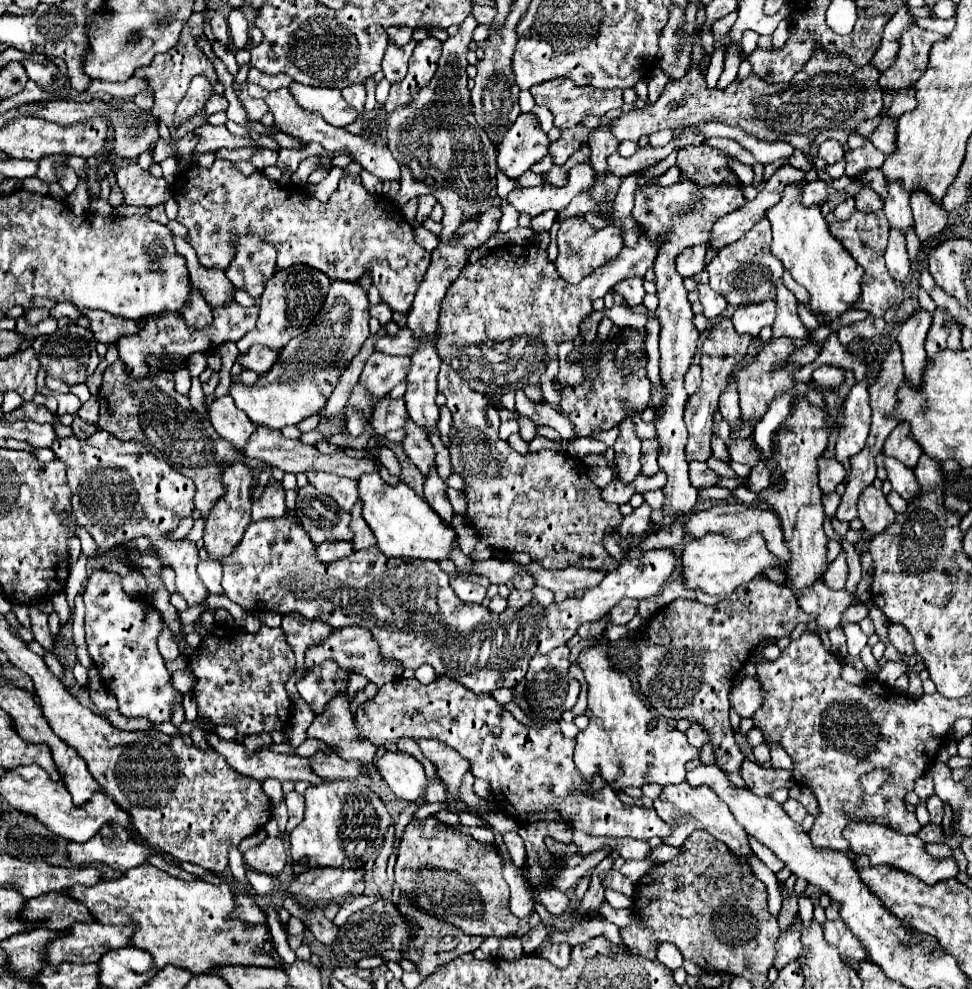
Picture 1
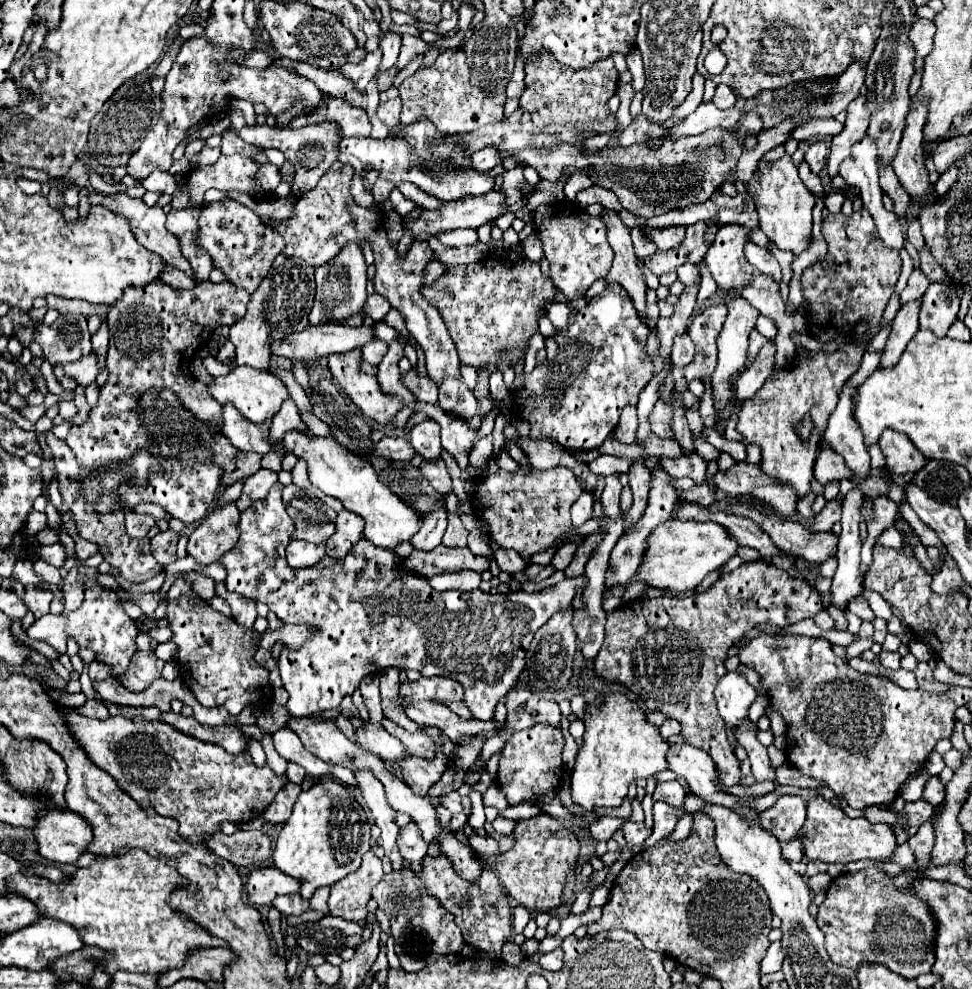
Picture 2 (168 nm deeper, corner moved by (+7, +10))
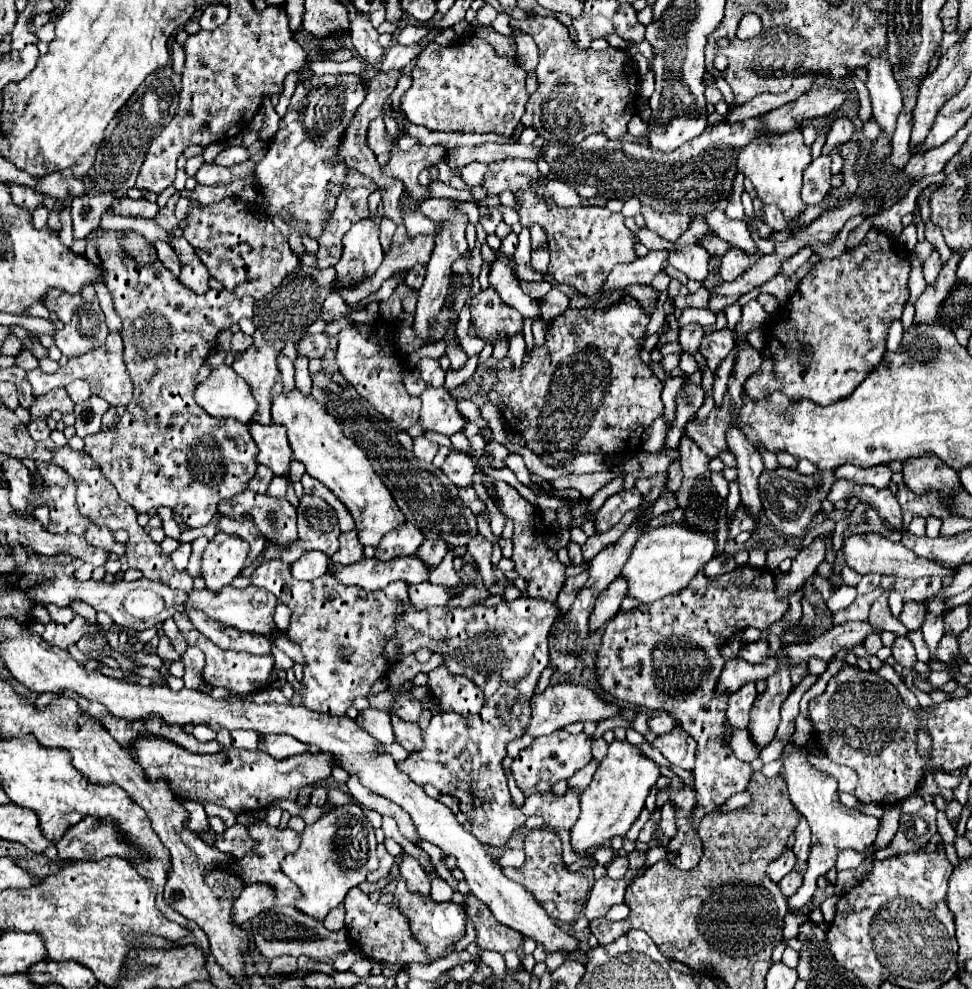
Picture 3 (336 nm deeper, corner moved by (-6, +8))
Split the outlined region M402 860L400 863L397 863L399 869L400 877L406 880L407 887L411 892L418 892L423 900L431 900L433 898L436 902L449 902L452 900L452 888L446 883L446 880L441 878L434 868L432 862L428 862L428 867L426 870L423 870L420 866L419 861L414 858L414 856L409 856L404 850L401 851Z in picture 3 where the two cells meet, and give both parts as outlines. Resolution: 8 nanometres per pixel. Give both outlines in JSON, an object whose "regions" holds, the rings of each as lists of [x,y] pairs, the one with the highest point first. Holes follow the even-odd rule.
{"regions":[[[[404,850],[401,852],[402,860],[397,863],[400,868],[399,876],[406,880],[407,887],[411,892],[418,892],[423,900],[431,900],[429,876],[414,856],[409,856]]],[[[428,862],[428,867],[425,870],[430,880],[430,895],[436,902],[449,902],[452,900],[452,888],[446,883],[446,880],[441,878],[434,868],[432,862]]]]}

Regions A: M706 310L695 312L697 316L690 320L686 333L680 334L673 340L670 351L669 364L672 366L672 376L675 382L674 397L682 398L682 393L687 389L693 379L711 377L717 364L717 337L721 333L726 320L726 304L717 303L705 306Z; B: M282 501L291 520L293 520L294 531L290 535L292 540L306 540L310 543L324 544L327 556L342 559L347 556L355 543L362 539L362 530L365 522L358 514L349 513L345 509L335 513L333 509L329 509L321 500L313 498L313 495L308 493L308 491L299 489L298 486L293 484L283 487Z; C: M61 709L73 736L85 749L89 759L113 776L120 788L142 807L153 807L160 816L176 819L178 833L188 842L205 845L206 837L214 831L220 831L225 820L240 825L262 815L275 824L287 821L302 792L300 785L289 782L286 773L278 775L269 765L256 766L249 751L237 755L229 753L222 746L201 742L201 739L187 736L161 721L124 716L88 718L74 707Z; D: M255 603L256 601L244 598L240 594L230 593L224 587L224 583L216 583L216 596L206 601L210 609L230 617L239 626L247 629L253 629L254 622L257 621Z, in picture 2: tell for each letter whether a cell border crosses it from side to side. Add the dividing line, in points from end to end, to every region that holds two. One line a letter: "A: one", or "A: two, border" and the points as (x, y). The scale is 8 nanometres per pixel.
A: two, border (686, 333), (693, 343), (692, 360), (686, 365), (672, 367)
B: two, border (338, 513), (334, 520), (332, 533), (324, 543)
C: two, border (288, 781), (266, 806), (262, 815)
D: two, border (216, 596), (219, 595), (227, 602), (231, 610), (230, 617)

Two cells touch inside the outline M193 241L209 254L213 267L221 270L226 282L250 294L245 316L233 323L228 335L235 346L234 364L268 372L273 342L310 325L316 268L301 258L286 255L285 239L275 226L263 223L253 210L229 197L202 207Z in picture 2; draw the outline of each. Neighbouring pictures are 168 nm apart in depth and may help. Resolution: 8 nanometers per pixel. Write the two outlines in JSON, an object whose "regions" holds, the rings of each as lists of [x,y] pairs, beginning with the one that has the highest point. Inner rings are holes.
{"regions":[[[[229,197],[220,202],[204,205],[197,220],[197,233],[193,236],[194,245],[209,254],[213,267],[221,272],[233,286],[246,290],[250,295],[261,285],[273,261],[284,253],[285,239],[278,230],[263,223],[253,210]]],[[[281,253],[275,258],[273,267],[267,273],[266,278],[255,290],[255,293],[250,295],[245,316],[234,322],[233,326],[230,327],[228,340],[235,346],[234,364],[250,366],[251,368],[268,372],[269,360],[272,355],[270,348],[273,342],[281,341],[281,338],[305,330],[305,327],[310,325],[309,315],[316,293],[315,270],[316,268],[308,262],[301,260],[301,258],[289,257],[286,253]]]]}

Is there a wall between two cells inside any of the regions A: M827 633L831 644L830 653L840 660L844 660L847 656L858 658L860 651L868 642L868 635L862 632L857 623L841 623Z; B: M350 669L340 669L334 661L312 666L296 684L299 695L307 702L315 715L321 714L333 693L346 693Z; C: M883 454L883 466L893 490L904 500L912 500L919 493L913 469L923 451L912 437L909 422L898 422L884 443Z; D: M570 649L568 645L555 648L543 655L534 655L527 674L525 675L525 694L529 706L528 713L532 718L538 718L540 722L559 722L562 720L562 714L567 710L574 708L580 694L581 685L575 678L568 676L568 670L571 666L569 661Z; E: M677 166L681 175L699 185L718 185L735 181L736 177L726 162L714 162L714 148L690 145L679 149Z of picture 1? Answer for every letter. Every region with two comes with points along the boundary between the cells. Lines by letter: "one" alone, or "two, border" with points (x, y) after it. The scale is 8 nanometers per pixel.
A: two, border (841, 625), (840, 627), (846, 638), (846, 653), (848, 655)
B: one
C: two, border (885, 455), (891, 455), (912, 469)
D: one
E: one

